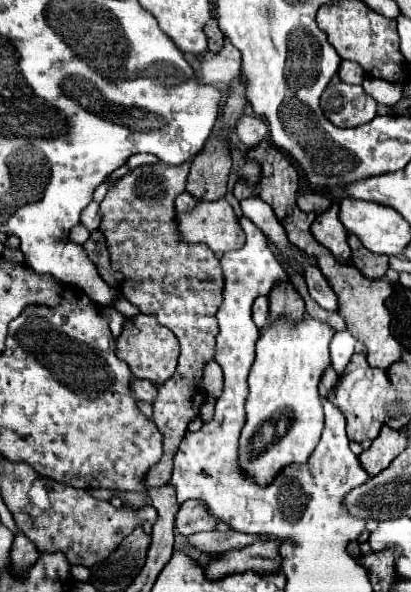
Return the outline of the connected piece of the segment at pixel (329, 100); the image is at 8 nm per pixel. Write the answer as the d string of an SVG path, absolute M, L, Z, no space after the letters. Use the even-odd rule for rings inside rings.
M335 82L325 88L321 96L321 110L333 126L353 128L367 124L377 114L377 102L373 102L361 86Z

